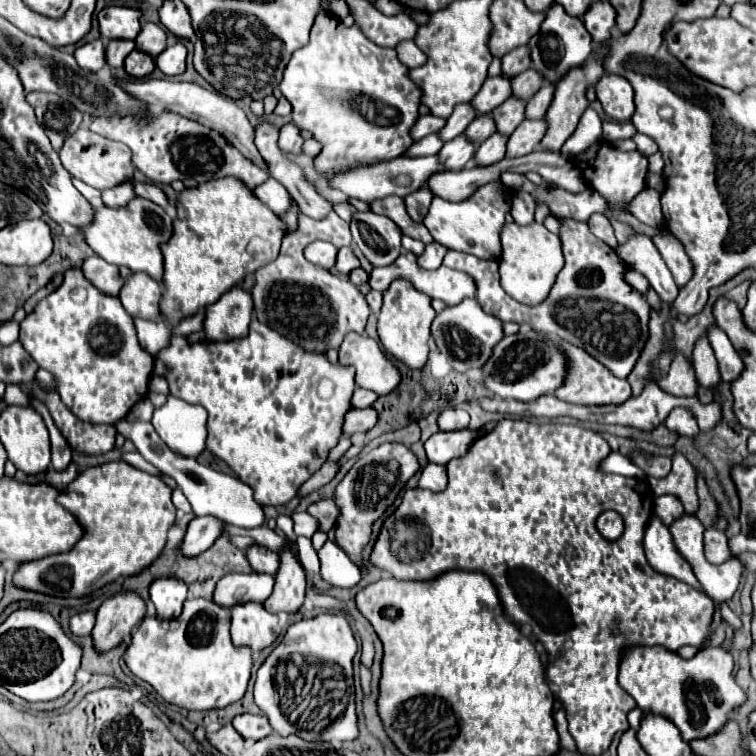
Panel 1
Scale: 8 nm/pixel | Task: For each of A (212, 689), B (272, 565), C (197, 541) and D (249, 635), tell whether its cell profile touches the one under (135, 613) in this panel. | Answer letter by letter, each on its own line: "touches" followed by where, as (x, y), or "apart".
A: touches (138, 626)
B: apart
C: apart
D: apart

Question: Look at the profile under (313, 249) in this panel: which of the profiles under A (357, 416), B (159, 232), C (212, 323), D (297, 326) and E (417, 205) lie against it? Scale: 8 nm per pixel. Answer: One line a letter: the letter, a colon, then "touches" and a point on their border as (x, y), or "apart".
A: apart
B: apart
C: apart
D: touches (315, 263)
E: apart

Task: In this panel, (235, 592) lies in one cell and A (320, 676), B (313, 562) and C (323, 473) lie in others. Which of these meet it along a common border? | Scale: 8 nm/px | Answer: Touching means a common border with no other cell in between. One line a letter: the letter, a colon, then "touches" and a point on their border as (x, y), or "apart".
A: apart
B: apart
C: apart

